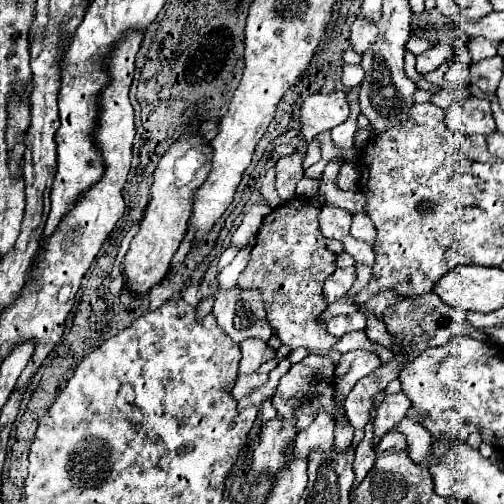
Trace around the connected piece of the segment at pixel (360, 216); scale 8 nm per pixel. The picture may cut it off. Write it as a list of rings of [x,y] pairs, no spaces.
[[[363,213],[353,214],[350,234],[358,240],[368,242],[370,245],[376,239],[376,229],[368,216]]]

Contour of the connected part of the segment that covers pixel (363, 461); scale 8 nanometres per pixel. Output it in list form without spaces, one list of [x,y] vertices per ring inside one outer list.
[[[372,420],[368,422],[368,428],[366,428],[366,436],[364,440],[356,446],[356,458],[352,462],[352,468],[356,472],[356,480],[352,484],[352,490],[350,490],[350,496],[354,494],[356,486],[364,480],[364,476],[368,474],[368,470],[374,466],[374,450],[372,450]]]

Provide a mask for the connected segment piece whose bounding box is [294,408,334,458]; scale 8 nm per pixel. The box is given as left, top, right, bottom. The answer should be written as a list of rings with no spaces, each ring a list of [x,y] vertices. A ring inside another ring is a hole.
[[[320,408],[314,422],[306,430],[298,432],[294,452],[296,456],[308,458],[308,452],[312,448],[332,448],[332,446],[334,446],[334,420],[328,410]]]

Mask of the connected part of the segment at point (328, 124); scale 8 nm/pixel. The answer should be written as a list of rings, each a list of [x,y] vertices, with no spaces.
[[[344,92],[308,96],[300,108],[302,136],[306,140],[306,146],[312,142],[316,134],[324,130],[332,130],[334,126],[342,124],[348,116],[350,116],[350,108]]]

